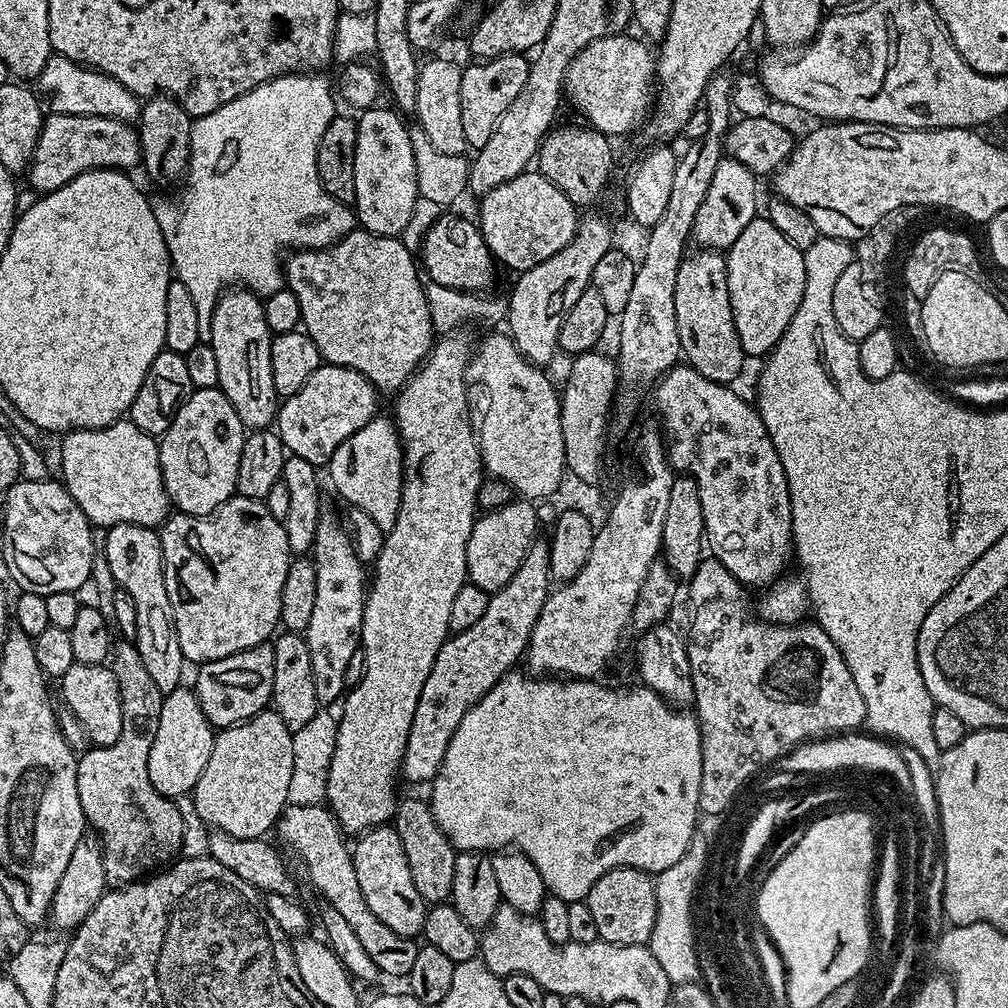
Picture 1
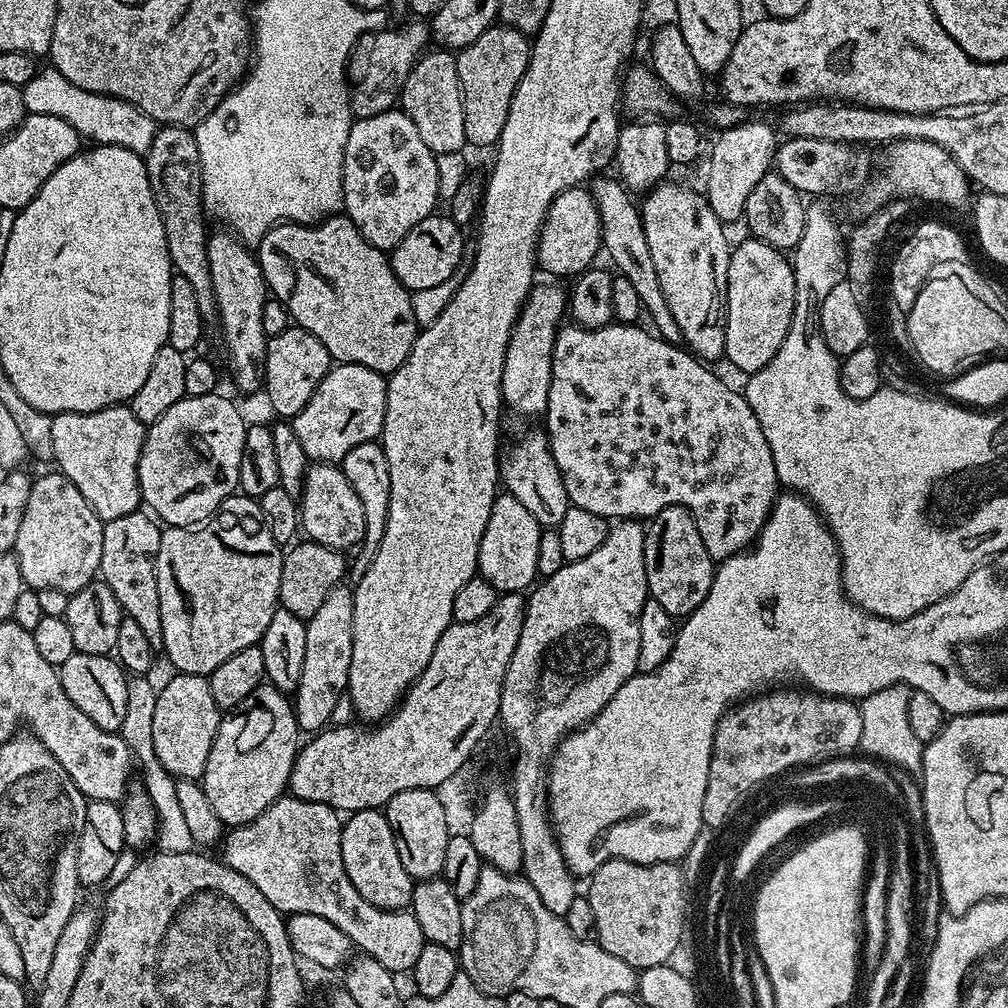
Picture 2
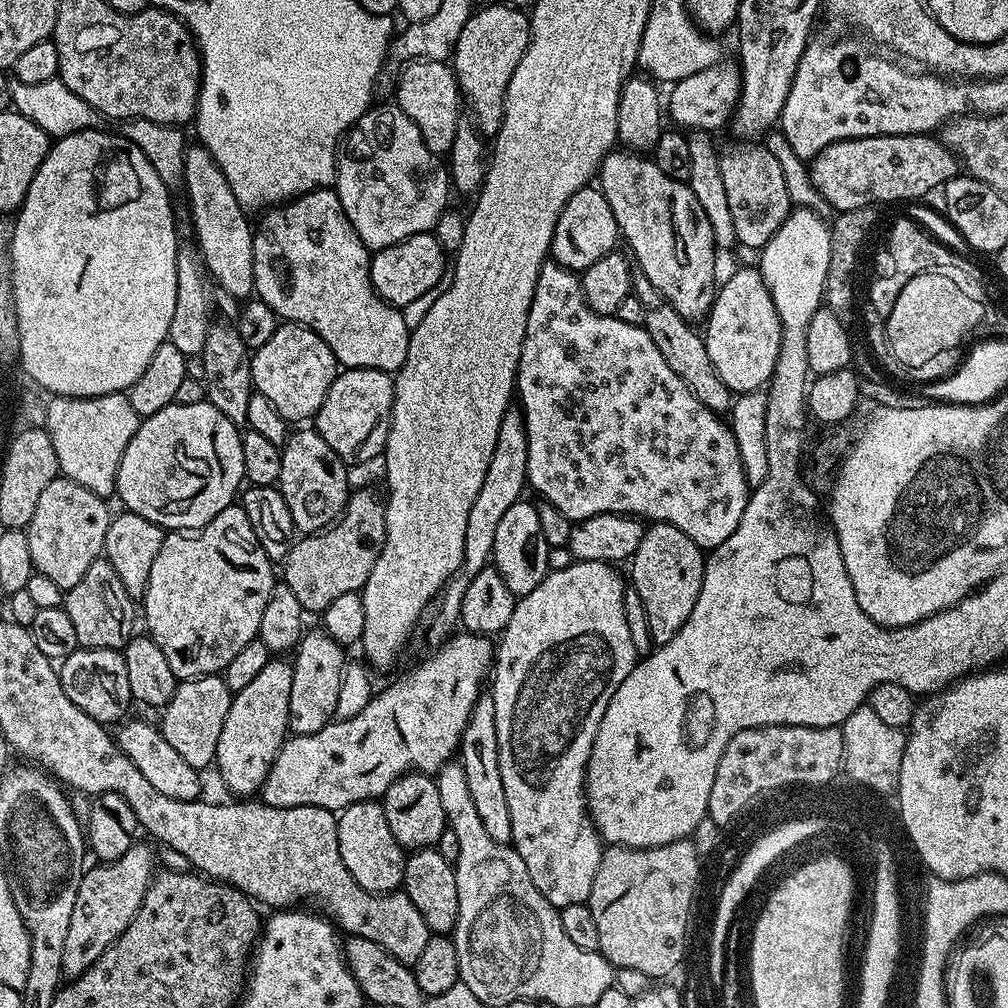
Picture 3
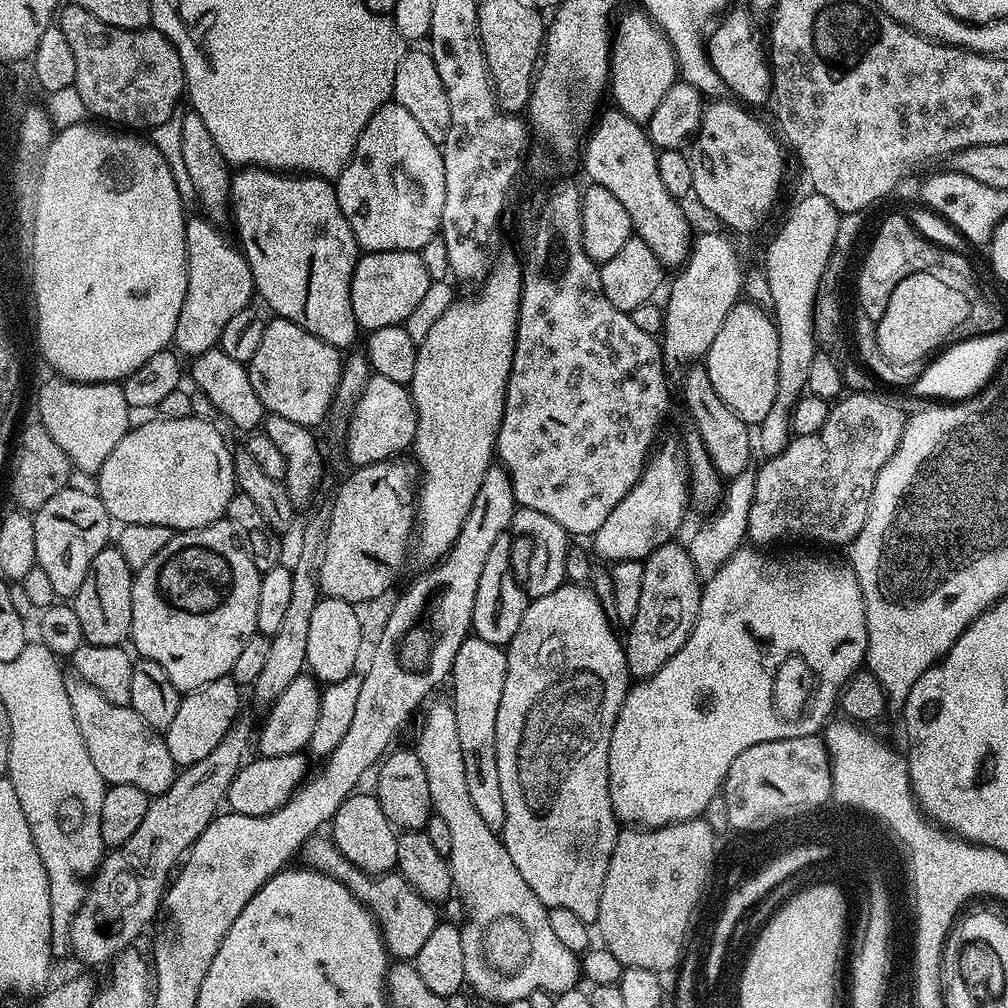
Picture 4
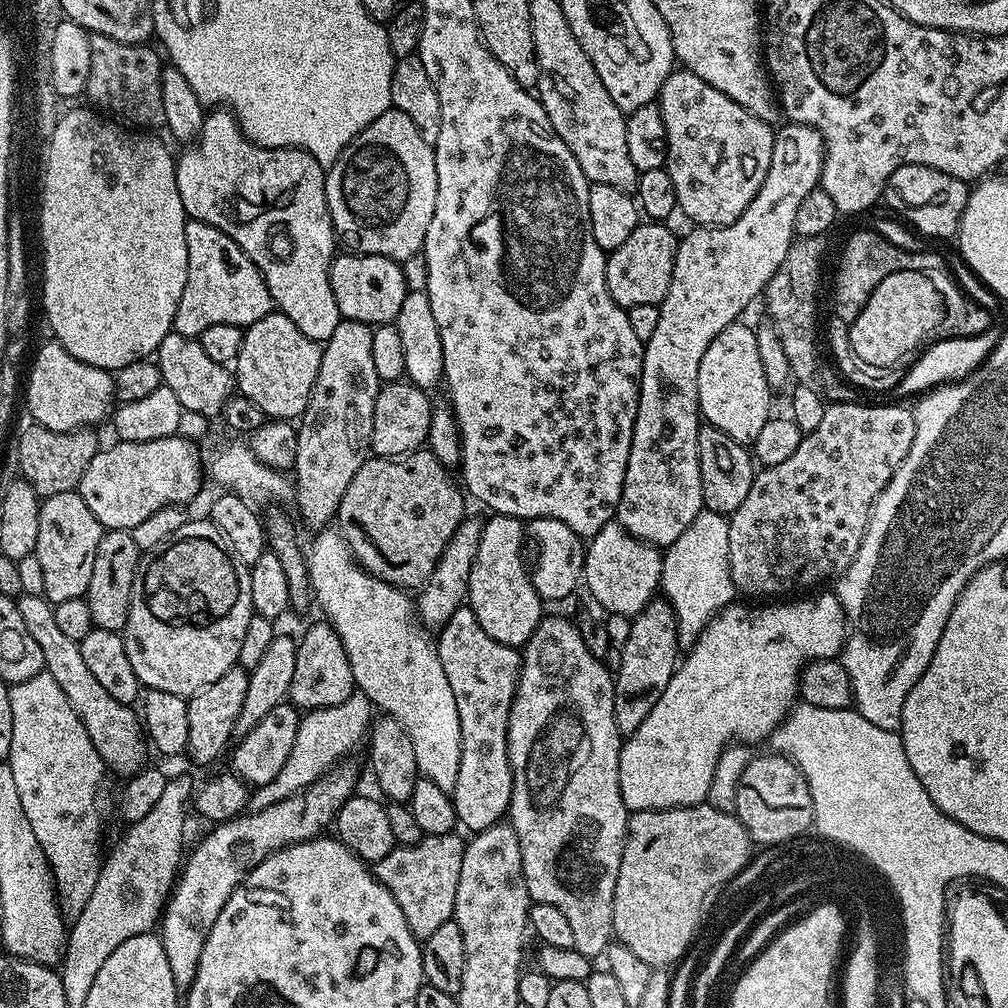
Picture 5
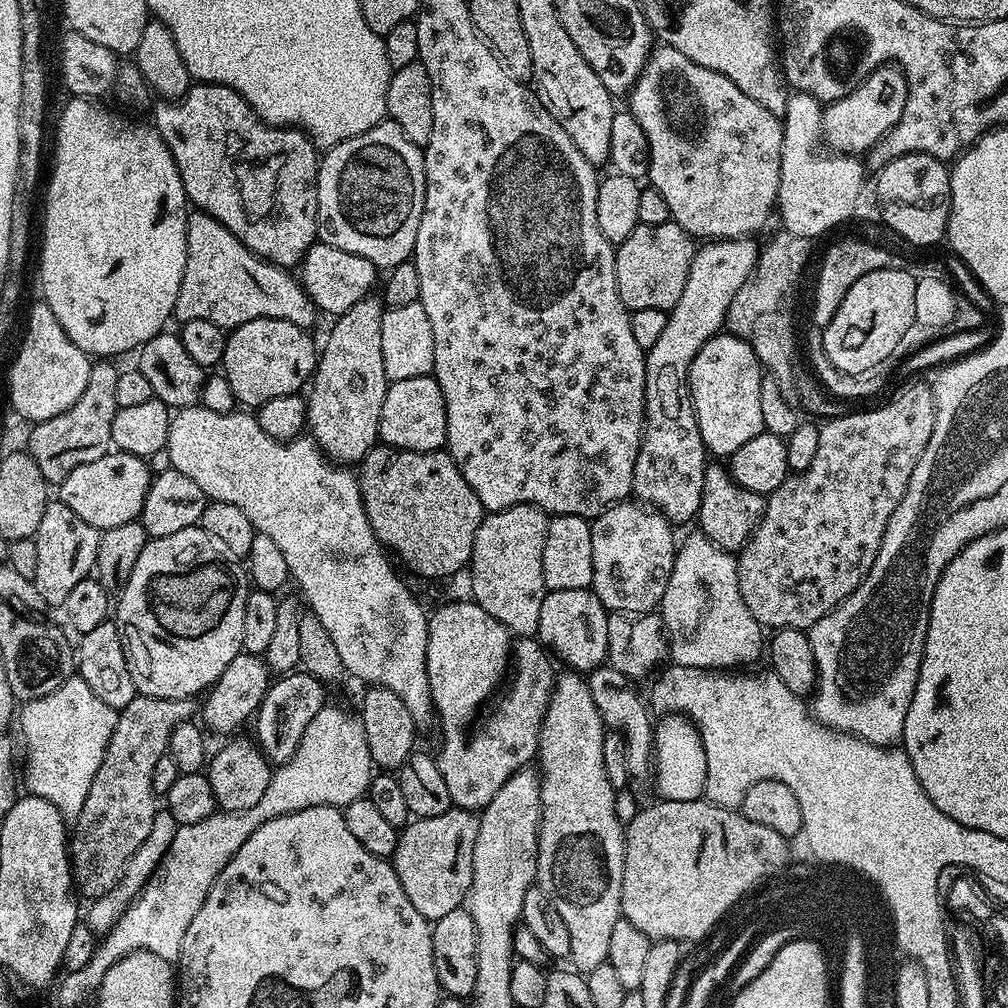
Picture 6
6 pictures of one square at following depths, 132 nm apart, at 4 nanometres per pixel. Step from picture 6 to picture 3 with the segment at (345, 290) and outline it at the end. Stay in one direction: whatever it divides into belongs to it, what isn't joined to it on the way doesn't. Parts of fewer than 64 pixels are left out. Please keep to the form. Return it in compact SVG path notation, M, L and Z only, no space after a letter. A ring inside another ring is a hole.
M414 234L394 246L379 249L371 257L372 284L387 303L393 306L409 304L414 302L414 298L422 298L422 294L426 294L426 290L433 288L439 280L445 279L444 257L445 248L435 234Z

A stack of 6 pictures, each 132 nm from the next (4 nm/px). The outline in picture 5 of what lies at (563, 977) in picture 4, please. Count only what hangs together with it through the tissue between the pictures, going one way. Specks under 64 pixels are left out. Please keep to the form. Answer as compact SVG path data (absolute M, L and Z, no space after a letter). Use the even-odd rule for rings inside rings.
M320 530L315 533L316 536L312 540L312 545L307 545L306 555L308 557L308 577L312 583L312 594L315 603L320 604L320 608L324 611L323 619L332 625L332 629L338 634L338 638L342 638L342 646L346 650L346 658L350 658L350 670L354 674L354 682L356 688L362 694L366 694L366 698L370 698L373 705L377 709L383 710L387 715L393 716L398 722L402 722L402 730L406 730L406 734L410 734L410 742L414 746L414 762L416 763L416 771L421 777L434 782L435 786L440 786L446 793L454 790L454 782L458 782L458 762L462 762L462 726L458 722L458 702L454 702L454 690L450 690L450 681L446 679L446 670L442 666L442 662L436 653L436 645L429 629L420 623L414 600L405 589L396 588L392 584L387 584L385 580L380 580L376 576L371 576L367 570L360 567L352 556L350 546L344 541L343 535L336 530Z

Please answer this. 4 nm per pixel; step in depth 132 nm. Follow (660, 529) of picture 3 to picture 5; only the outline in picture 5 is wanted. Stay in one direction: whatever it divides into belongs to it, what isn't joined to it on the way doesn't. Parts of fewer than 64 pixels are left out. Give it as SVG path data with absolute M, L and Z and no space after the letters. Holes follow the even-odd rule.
M664 598L651 600L629 626L629 638L619 645L620 669L615 669L614 679L614 722L621 737L632 736L642 722L646 722L650 710L662 698L662 690L670 686L670 678L675 674L682 647L676 629L676 616L671 605Z

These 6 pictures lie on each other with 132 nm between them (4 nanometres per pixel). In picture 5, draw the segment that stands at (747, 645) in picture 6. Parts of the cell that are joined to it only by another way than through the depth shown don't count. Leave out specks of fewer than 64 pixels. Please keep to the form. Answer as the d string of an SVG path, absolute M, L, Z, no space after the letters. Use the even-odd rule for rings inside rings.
M703 509L663 553L661 589L676 616L681 647L688 648L723 608L733 603L736 591L730 578L729 524L723 513Z

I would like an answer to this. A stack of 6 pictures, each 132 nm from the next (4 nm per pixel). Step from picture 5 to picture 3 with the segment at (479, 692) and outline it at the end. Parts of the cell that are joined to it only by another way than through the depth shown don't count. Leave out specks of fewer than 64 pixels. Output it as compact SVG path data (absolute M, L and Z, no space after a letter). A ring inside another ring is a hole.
M492 719L469 720L460 739L458 764L464 769L470 798L474 798L474 807L478 809L478 818L482 818L482 826L486 826L486 834L500 844L508 844L512 838L512 823L510 810L506 810L506 794L502 791L502 774L498 774L498 734Z

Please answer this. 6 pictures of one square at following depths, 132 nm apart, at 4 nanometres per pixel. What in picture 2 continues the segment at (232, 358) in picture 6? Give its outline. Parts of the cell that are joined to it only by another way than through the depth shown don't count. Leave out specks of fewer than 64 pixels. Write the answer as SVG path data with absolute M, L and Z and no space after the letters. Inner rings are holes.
M290 326L282 330L282 334L269 336L266 362L264 363L263 395L268 395L268 404L277 412L277 417L291 418L296 416L306 402L318 390L318 382L326 378L326 374L334 366L332 355L305 328Z

